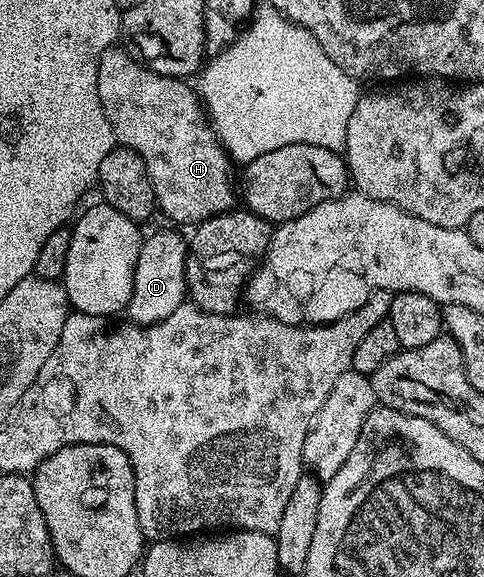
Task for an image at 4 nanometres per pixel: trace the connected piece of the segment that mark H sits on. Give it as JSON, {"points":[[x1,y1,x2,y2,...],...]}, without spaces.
{"points":[[122,48,102,52,98,64,98,96,110,120,110,128,117,143,127,150,133,150,146,166,150,184,156,193,159,213,164,213,172,222,199,224,215,214,224,214,233,209,238,202,238,190,232,187,234,163,213,132,199,93,193,87,191,90,188,84,185,79,167,78,147,70]]}

